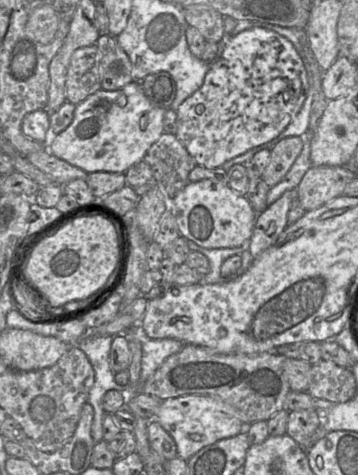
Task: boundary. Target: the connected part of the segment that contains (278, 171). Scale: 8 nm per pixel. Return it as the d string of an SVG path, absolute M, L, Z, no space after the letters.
M289 137L281 140L270 151L268 165L261 178L273 187L279 183L292 167L303 148L303 140L300 137Z

